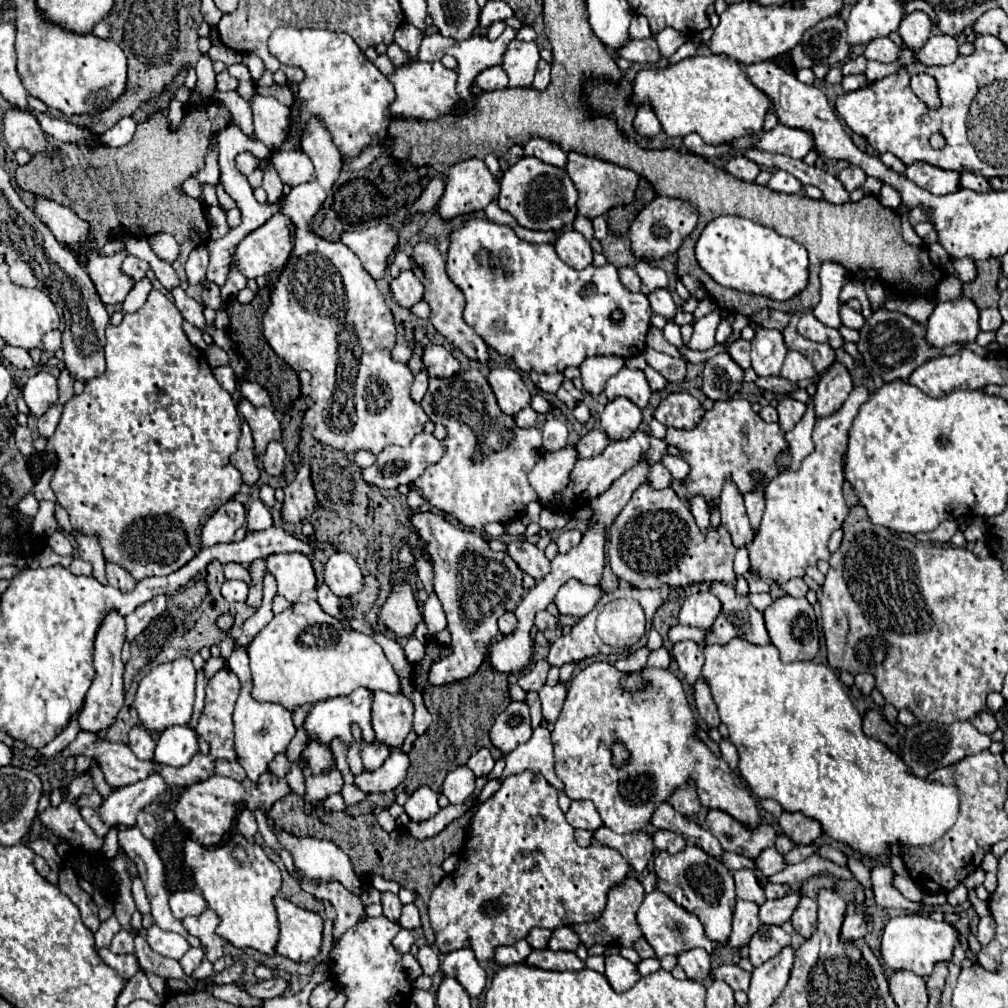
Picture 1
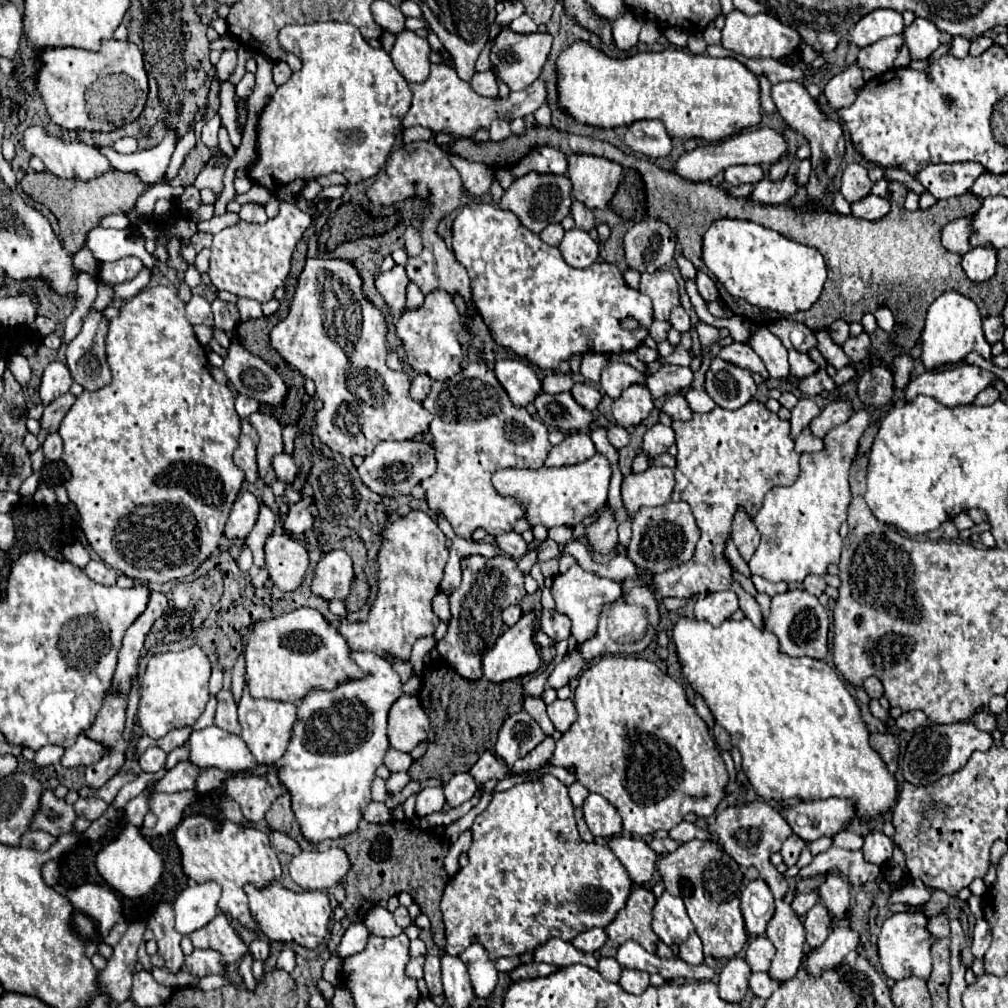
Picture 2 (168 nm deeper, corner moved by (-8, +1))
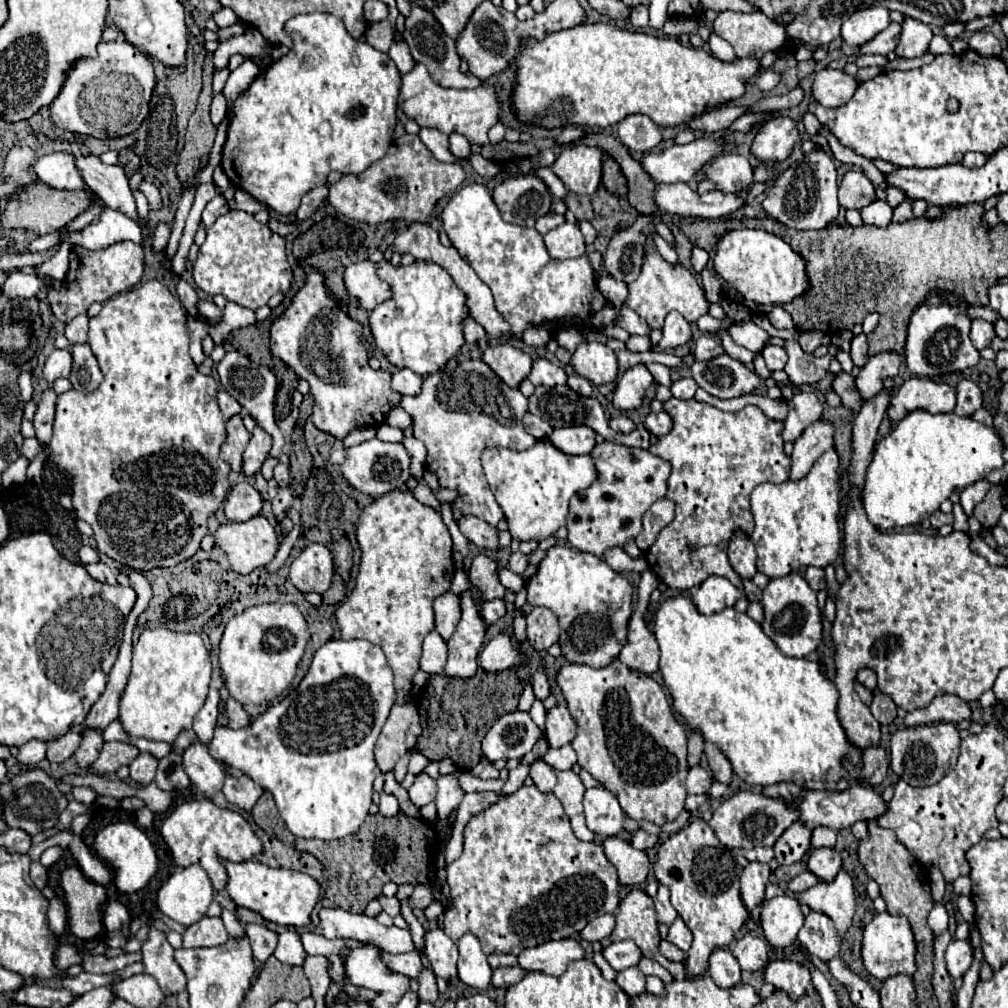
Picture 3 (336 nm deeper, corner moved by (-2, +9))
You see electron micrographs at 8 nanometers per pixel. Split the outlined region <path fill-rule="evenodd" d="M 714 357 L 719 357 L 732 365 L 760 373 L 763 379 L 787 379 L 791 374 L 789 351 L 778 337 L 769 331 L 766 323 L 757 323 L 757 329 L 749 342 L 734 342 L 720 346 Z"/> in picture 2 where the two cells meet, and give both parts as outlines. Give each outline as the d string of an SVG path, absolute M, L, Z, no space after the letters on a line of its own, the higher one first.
M757 323L757 329L749 338L749 345L760 356L772 379L787 379L791 374L789 351L778 337L769 331L766 323Z
M734 342L729 346L720 346L714 357L719 357L732 365L748 369L750 372L760 373L763 379L768 381L770 375L760 356L752 349L747 342Z

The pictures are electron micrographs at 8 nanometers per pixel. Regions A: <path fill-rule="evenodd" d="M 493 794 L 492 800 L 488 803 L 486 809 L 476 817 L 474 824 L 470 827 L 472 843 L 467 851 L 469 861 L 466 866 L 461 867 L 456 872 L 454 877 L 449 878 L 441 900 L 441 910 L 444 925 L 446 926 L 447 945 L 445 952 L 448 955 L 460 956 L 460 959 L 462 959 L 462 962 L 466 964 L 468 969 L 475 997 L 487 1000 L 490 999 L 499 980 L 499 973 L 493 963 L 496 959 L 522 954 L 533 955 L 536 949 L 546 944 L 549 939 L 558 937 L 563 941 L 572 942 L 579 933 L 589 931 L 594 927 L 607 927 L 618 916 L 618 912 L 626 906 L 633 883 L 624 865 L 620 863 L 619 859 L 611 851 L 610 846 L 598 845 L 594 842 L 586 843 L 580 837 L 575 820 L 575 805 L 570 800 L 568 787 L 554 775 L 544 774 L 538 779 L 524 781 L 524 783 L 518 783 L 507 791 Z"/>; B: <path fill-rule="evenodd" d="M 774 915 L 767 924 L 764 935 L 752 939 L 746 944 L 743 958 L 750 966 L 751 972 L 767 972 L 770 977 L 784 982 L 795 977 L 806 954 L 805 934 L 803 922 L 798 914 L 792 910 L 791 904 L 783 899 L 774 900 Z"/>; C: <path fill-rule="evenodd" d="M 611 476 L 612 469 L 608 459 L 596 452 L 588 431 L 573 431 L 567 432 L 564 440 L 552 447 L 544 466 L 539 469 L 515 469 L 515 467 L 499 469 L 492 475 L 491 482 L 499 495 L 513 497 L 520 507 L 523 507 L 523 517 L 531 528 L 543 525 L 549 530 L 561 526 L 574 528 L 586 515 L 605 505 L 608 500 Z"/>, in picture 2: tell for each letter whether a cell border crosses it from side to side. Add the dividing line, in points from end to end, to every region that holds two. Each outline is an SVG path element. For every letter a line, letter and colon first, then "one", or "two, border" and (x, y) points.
A: two, border (460, 955), (472, 942), (479, 942), (486, 949), (492, 962)
B: two, border (763, 935), (775, 949), (767, 972)
C: two, border (596, 454), (575, 464), (544, 466)

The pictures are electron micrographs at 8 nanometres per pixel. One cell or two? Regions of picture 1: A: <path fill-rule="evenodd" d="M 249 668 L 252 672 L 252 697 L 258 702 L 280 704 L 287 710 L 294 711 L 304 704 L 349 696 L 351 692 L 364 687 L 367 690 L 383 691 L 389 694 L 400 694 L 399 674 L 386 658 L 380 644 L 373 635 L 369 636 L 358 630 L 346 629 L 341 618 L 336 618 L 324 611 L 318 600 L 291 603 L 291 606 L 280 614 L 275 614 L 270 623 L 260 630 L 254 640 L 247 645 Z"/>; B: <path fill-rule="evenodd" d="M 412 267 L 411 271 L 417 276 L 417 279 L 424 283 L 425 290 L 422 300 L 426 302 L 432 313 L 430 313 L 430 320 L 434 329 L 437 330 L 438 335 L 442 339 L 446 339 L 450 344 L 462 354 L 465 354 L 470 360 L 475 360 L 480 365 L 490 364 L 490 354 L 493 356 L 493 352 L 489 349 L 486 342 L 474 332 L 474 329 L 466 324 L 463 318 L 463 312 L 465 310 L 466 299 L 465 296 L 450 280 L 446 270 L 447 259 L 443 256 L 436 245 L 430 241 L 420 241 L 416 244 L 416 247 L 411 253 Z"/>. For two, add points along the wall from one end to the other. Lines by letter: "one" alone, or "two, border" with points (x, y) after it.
A: one
B: one

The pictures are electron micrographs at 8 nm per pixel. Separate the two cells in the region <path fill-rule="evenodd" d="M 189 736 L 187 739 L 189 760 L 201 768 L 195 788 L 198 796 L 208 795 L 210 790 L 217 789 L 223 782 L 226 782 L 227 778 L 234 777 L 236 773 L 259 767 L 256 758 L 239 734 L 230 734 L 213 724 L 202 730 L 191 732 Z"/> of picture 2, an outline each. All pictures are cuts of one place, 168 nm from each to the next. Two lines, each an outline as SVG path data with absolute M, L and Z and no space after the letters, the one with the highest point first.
M213 724L189 736L189 760L201 769L215 767L236 774L259 767L239 734L230 734Z
M215 767L201 769L195 791L197 791L198 796L208 795L210 790L217 789L223 782L226 782L227 778L234 777L234 775L233 772L222 771L215 769Z

